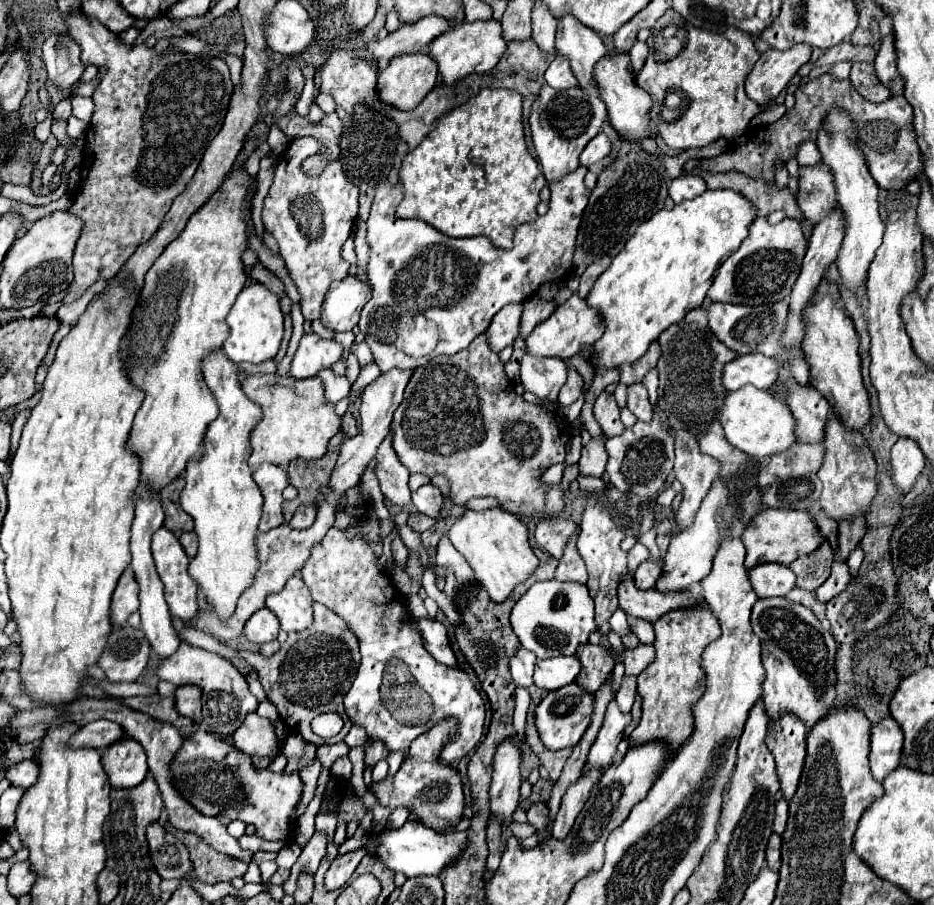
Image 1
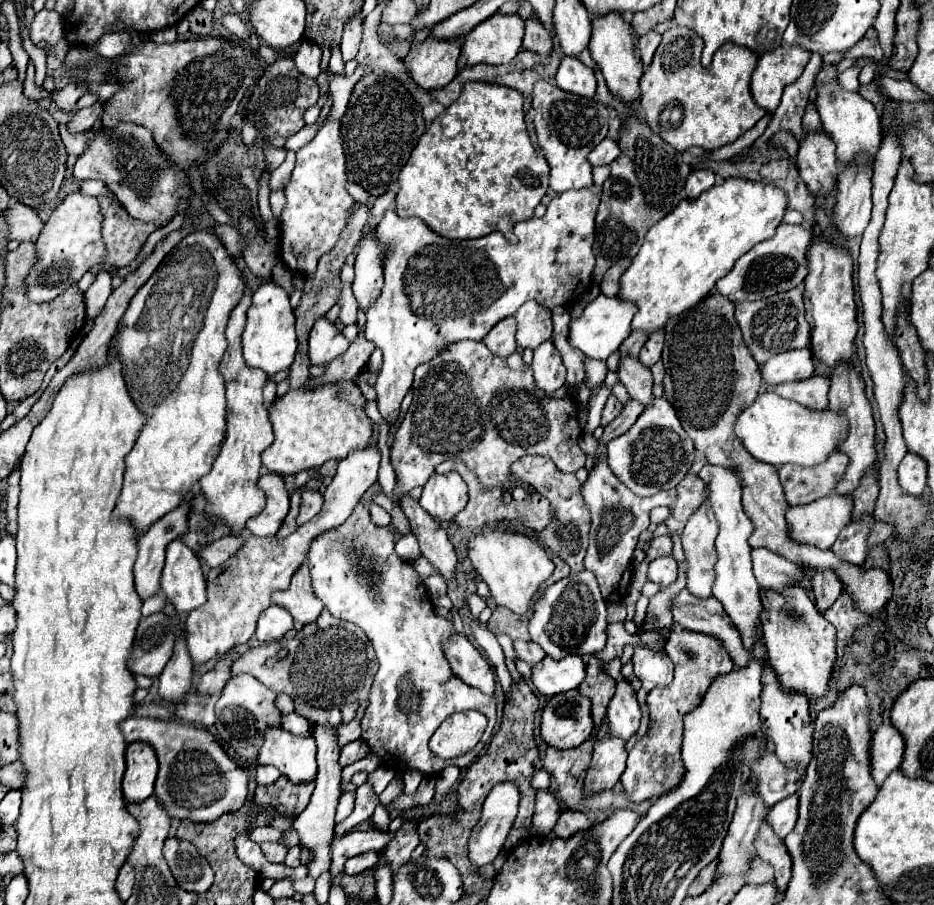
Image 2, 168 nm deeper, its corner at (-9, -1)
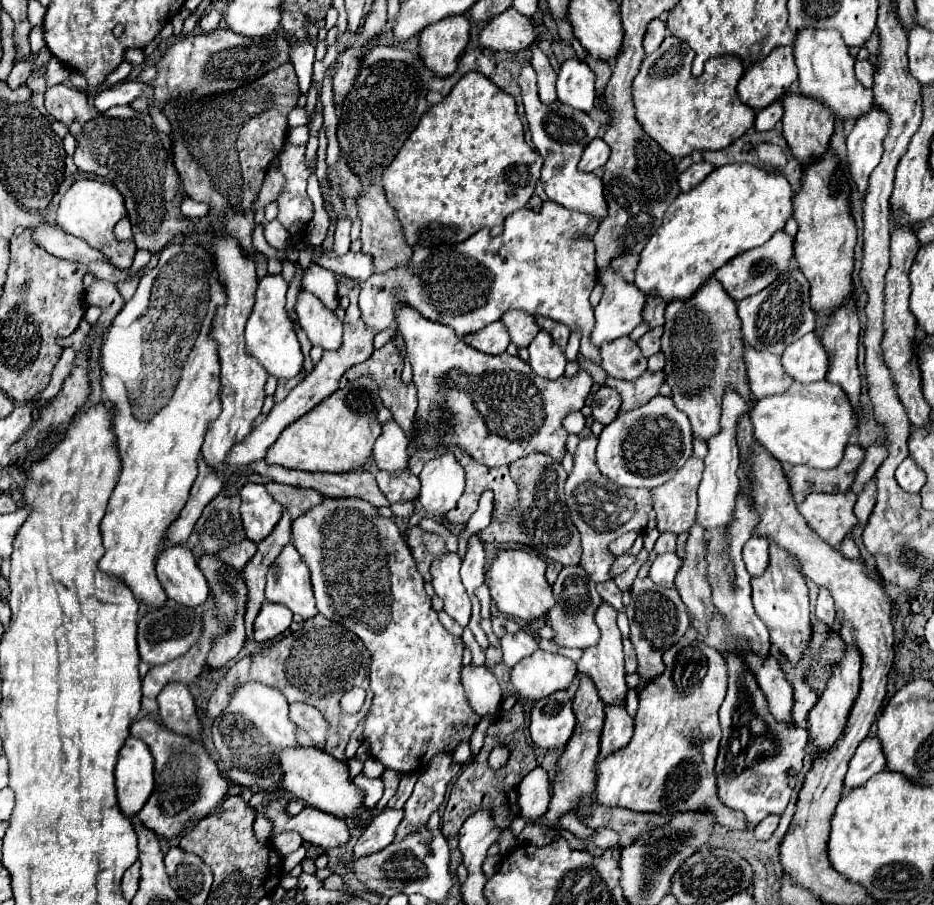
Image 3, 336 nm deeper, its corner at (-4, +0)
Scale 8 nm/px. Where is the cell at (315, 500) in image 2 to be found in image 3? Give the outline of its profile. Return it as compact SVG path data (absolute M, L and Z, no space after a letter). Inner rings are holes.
M267 482L265 488L273 496L273 500L277 500L287 508L291 518L301 516L311 506L317 506L323 500L323 496L313 488L297 488L297 486L287 486L279 482Z

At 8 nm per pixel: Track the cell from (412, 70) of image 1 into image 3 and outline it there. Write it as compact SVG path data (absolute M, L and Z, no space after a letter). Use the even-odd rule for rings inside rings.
M451 16L439 24L431 24L421 32L419 56L425 66L445 78L455 72L461 50L467 46L471 26L467 16Z

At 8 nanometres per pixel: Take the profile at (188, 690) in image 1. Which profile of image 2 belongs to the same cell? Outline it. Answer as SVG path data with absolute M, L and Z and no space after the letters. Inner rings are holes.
M230 657L220 659L220 663L212 671L208 671L200 677L200 683L198 683L196 691L200 695L218 695L224 689L226 679L230 677L230 663L232 663Z

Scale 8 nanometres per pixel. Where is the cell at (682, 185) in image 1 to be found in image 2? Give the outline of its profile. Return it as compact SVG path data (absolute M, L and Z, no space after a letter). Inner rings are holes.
M702 169L702 171L692 171L686 179L686 195L690 199L696 199L700 193L708 191L712 185L714 185L714 173L708 171L708 169Z

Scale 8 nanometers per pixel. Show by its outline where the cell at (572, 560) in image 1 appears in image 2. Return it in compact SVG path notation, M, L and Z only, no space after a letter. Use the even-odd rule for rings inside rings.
M522 457L512 465L512 473L518 479L530 483L540 495L544 495L550 501L552 509L556 511L556 519L538 537L546 543L546 547L556 551L568 563L572 573L580 573L584 569L582 561L584 561L584 555L588 549L588 531L590 531L592 519L590 519L590 511L584 503L584 497L580 495L582 485L576 479L576 475L562 473L548 457Z

